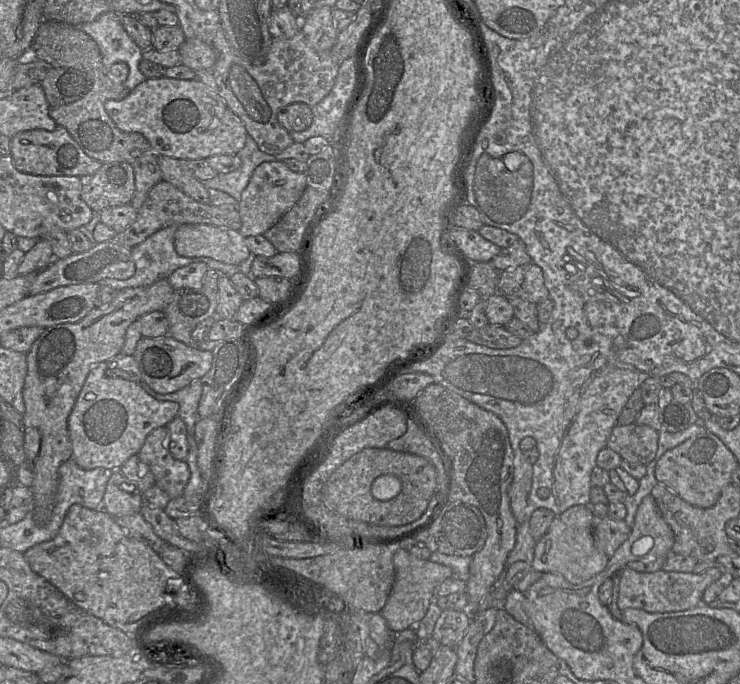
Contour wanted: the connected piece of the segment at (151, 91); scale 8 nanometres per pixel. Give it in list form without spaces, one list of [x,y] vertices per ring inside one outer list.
[[[146,78],[122,100],[106,101],[104,109],[119,130],[143,135],[157,155],[180,161],[235,155],[248,135],[242,120],[225,101],[197,78]]]

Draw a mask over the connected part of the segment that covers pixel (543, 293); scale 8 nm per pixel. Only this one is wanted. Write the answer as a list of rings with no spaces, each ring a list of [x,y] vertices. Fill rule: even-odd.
[[[534,263],[500,271],[497,291],[507,298],[518,297],[535,304],[549,299],[543,272]]]

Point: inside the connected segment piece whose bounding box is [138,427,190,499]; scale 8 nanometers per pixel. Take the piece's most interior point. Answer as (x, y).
(171, 475)

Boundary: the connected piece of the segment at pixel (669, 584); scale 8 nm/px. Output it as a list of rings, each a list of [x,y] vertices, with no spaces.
[[[629,567],[621,570],[618,608],[642,609],[650,613],[676,612],[695,608],[702,602],[704,590],[722,573],[723,568],[711,568],[704,572],[676,572],[663,569],[654,572],[639,572]]]

